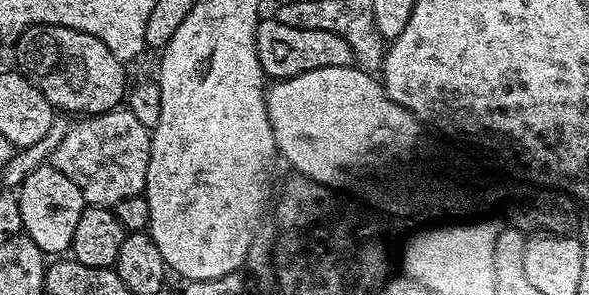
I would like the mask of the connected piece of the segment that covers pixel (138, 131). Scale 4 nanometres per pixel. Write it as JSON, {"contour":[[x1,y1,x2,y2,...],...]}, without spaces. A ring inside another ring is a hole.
{"contour":[[123,106,76,120,79,121,68,127,51,152,50,167,65,174,65,178,81,190,84,201,97,208,111,208,121,202,121,198,144,195,149,174,151,129,137,122]]}

